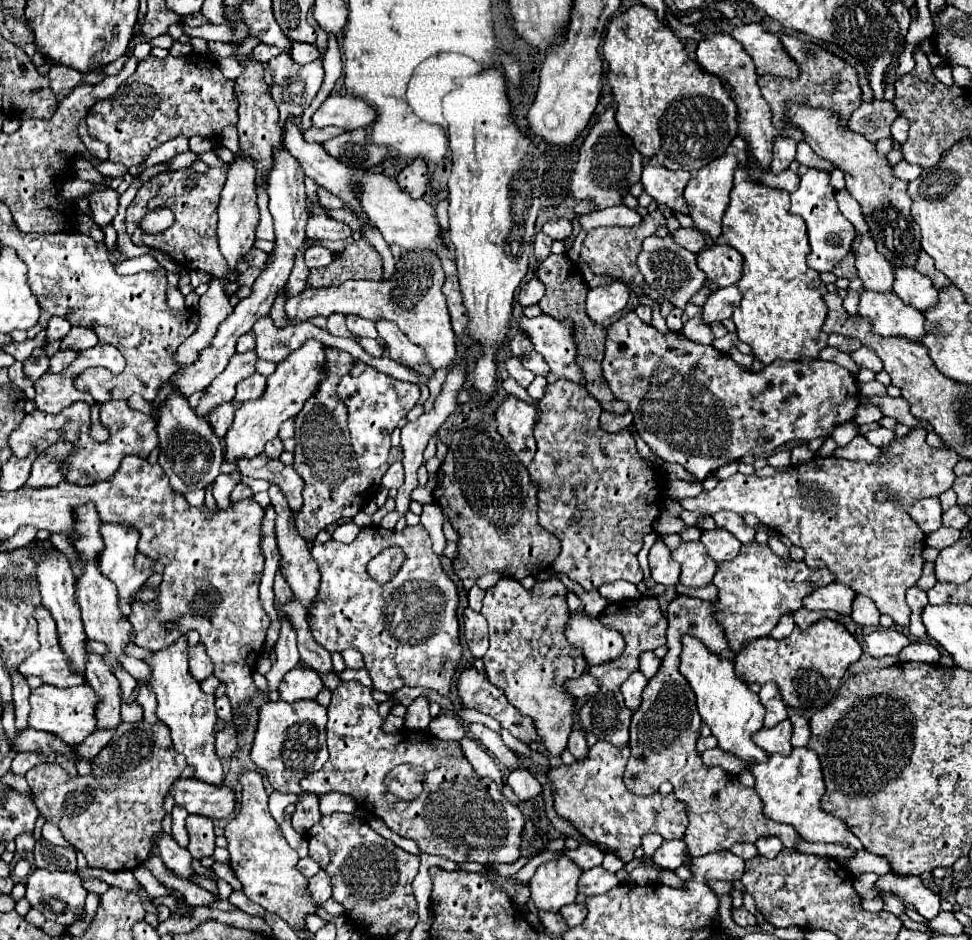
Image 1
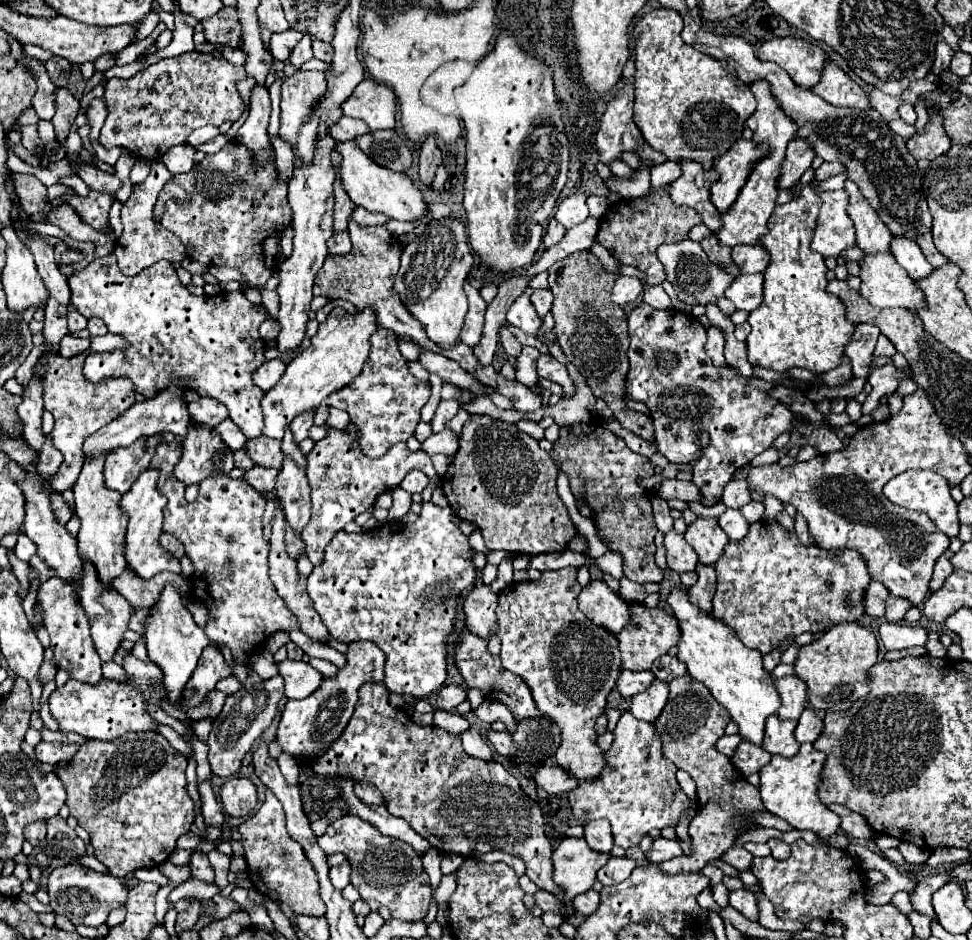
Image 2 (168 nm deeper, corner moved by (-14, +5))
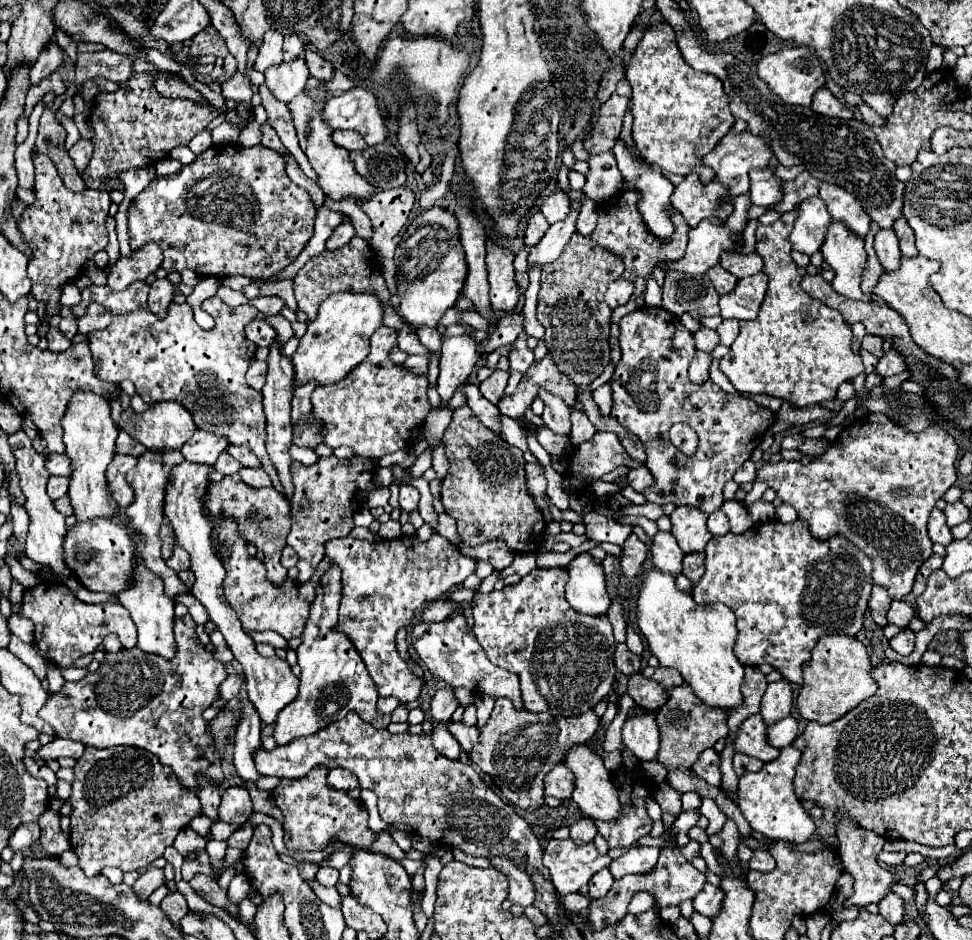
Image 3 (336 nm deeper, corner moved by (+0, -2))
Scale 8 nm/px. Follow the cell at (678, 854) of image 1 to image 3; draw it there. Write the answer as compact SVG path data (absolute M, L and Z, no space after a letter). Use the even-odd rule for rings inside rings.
M631 846L621 858L613 860L609 870L613 872L615 878L623 878L625 874L645 874L649 872L659 858L661 848L637 848Z

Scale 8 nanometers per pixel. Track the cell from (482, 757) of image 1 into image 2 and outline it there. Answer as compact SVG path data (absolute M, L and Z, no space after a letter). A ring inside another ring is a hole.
M467 729L461 733L461 741L463 741L463 749L477 759L493 759L491 755L491 747L483 741L483 737L475 731L475 729Z

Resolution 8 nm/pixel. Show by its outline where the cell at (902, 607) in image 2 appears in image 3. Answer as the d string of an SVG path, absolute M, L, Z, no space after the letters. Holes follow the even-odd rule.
M893 600L891 608L887 612L887 620L889 624L895 624L899 628L907 628L909 620L915 616L913 606L909 606L905 600Z

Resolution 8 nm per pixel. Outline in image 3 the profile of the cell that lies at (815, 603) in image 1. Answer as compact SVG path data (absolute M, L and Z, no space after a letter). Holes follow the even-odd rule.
M873 586L871 598L869 598L869 612L871 612L871 618L875 620L875 624L887 626L885 614L889 610L889 604L891 604L891 598L889 598L887 590L881 586Z

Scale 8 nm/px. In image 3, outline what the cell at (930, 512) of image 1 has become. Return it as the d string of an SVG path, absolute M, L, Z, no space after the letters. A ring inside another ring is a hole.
M933 508L931 510L931 516L929 516L929 522L927 522L927 530L929 530L929 538L937 544L951 544L951 532L949 532L949 526L945 524L945 514L939 510L939 508Z

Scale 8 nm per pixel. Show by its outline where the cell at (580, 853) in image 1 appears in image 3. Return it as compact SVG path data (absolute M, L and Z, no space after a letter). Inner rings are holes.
M581 818L579 822L575 822L571 826L571 840L575 844L589 844L589 842L593 842L595 834L597 834L597 828L595 828L591 818Z

